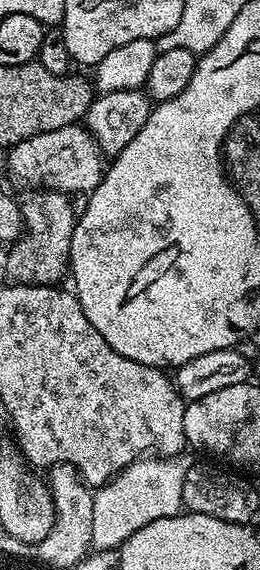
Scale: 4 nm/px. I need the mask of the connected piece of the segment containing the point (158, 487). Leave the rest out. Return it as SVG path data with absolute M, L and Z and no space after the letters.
M148 456L137 460L127 467L119 475L115 476L107 484L96 489L93 497L93 534L92 547L99 552L114 551L121 544L135 534L143 526L149 525L159 518L178 515L183 508L182 490L186 481L186 471L190 467L184 457L154 457Z

